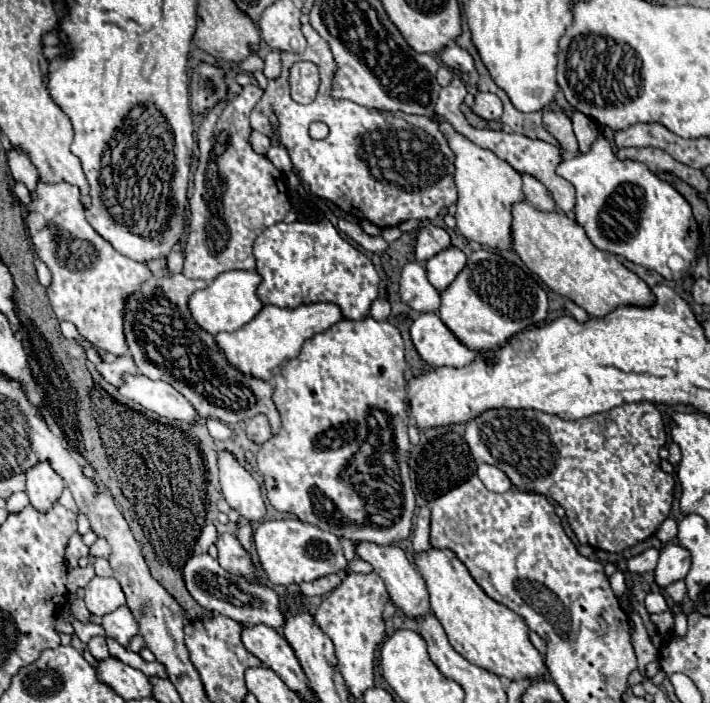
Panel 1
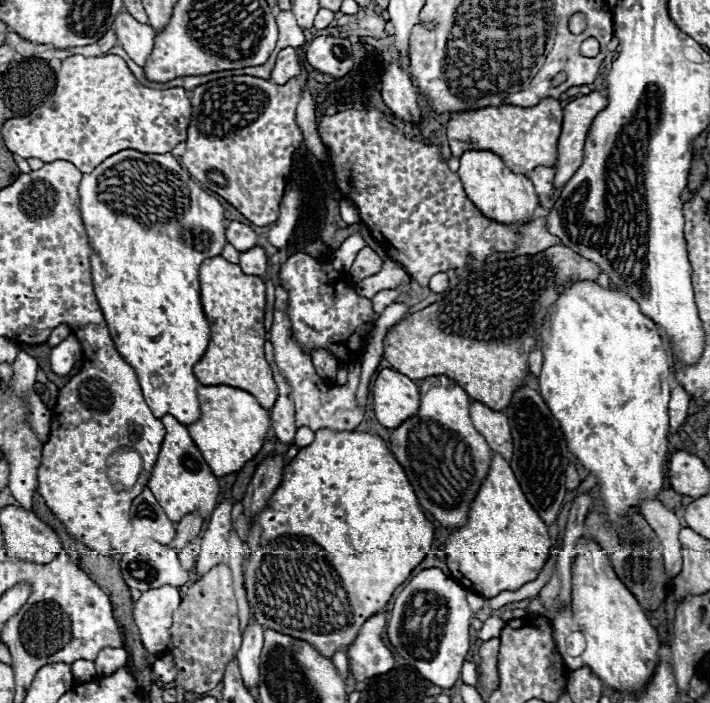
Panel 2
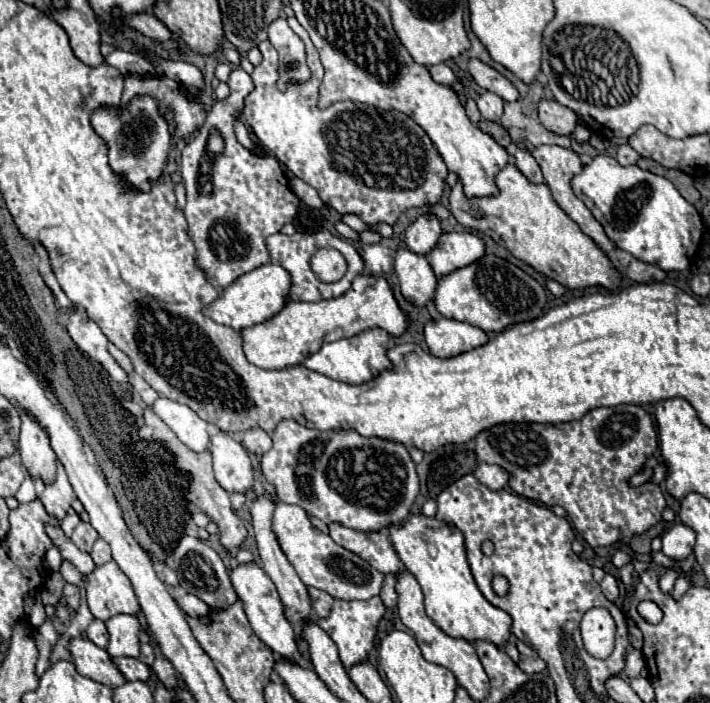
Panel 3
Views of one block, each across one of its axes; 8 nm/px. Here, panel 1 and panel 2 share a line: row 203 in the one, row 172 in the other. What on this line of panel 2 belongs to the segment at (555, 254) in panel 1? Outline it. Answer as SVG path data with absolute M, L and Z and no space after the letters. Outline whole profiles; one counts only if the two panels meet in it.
M542 98L536 106L528 108L502 104L452 112L446 130L454 158L460 158L466 150L492 150L506 160L508 168L518 174L526 174L538 164L556 164L556 142L562 130L562 106L556 98Z

